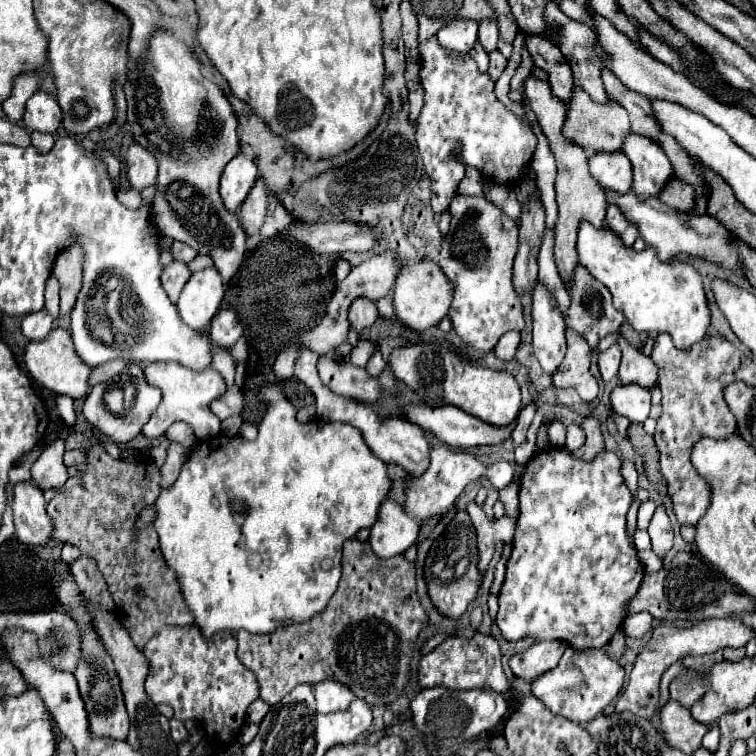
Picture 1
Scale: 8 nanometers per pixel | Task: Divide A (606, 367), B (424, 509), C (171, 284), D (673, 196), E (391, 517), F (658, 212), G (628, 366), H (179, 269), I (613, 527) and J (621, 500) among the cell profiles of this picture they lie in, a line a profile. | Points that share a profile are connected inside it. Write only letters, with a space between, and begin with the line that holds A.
A
B
C H
D
E
F
G
I J

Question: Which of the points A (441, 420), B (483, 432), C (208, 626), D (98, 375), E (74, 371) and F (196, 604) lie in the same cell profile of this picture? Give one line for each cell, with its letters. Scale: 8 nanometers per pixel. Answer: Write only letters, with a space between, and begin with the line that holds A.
A B
C F
D
E

